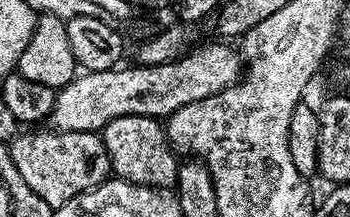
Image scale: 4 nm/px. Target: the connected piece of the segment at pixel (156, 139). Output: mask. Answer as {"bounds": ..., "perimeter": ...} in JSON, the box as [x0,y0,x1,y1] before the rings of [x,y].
{"bounds":[100,115,180,191],"perimeter":[[[124,115],[120,119],[112,119],[112,123],[100,130],[100,136],[115,178],[163,191],[173,190],[177,186],[180,161],[166,139],[164,125],[159,118]]]}

